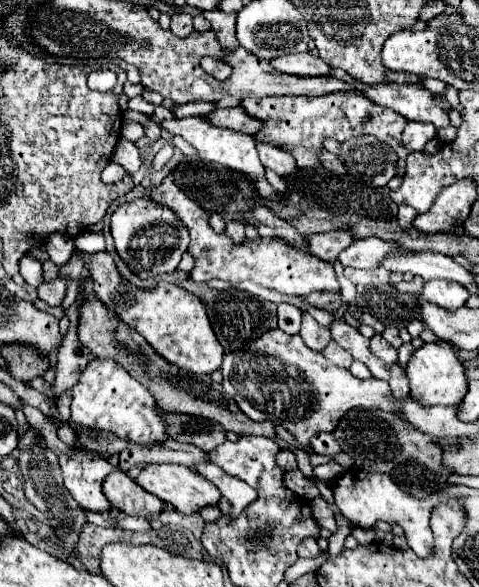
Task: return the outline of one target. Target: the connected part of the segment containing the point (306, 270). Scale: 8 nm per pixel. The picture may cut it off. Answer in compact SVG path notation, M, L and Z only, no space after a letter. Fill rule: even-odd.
M169 173L169 177L151 191L149 199L153 199L155 203L167 205L171 207L179 219L189 227L191 233L191 243L189 243L189 253L195 257L195 266L190 272L190 277L196 282L208 282L209 279L221 279L221 281L229 281L229 283L239 283L239 281L255 281L263 287L275 289L279 293L287 293L287 295L309 295L313 291L341 291L341 285L337 281L335 269L331 263L321 261L309 253L303 253L287 243L283 243L281 239L273 239L273 237L265 237L259 243L249 241L249 245L235 245L225 233L217 235L211 227L209 227L209 217L207 213L193 203L175 183L173 183L173 175Z

